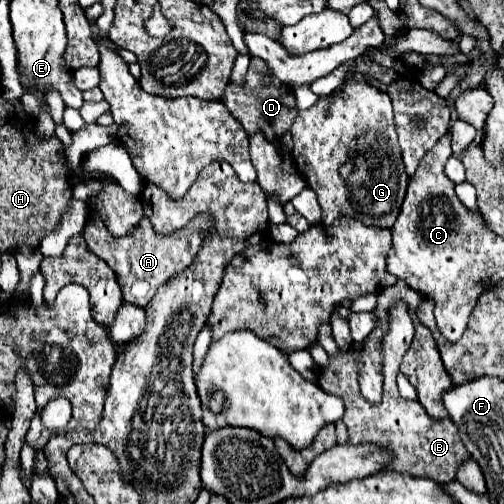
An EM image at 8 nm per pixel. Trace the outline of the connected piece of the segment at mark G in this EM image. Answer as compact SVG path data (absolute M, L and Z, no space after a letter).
M345 81L339 93L335 95L331 93L329 97L319 97L319 101L311 109L299 111L291 127L291 135L293 135L293 151L291 151L293 163L297 167L297 173L303 175L307 185L319 197L319 205L323 209L323 225L331 225L337 217L345 215L345 217L355 217L363 225L375 225L387 229L393 227L407 191L409 177L401 161L391 99L387 93L379 91L369 83Z

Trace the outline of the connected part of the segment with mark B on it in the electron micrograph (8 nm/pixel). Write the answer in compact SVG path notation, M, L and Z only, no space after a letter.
M339 349L335 355L329 355L329 365L321 369L319 387L331 395L339 395L345 401L343 423L349 429L349 443L353 445L375 443L379 447L391 449L397 455L397 459L389 465L391 471L407 473L413 477L429 477L441 485L451 483L455 479L455 471L459 469L459 465L469 457L455 429L455 423L451 419L435 421L425 413L419 401L403 399L395 383L397 371L399 371L399 359L397 365L391 363L385 369L383 401L379 405L371 405L359 391L357 383L359 369L355 365L355 359L351 359L349 351Z

